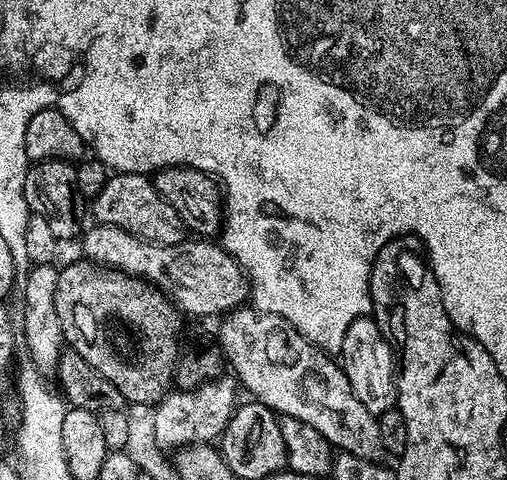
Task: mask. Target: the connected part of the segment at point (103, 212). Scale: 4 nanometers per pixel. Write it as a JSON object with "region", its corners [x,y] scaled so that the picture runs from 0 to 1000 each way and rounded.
{"region":[[[264,360],[215,363],[201,402],[179,417],[181,448],[191,467],[207,465],[233,477],[249,477],[276,498],[316,510],[343,510],[365,504],[367,475],[359,452],[343,440],[343,429],[329,423],[312,402],[302,375],[288,365]]]}

